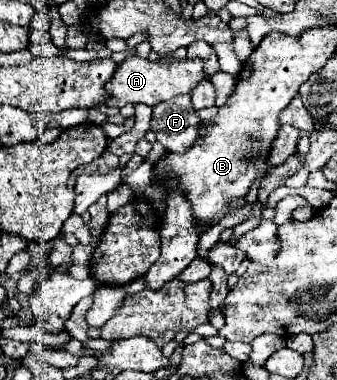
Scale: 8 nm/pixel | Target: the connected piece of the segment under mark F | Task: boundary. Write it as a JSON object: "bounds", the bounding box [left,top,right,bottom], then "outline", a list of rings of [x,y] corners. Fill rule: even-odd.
{"bounds":[151,95,201,153],"outline":[[[177,95],[153,107],[151,131],[171,153],[185,153],[201,137],[201,119],[193,109],[191,95]]]}

